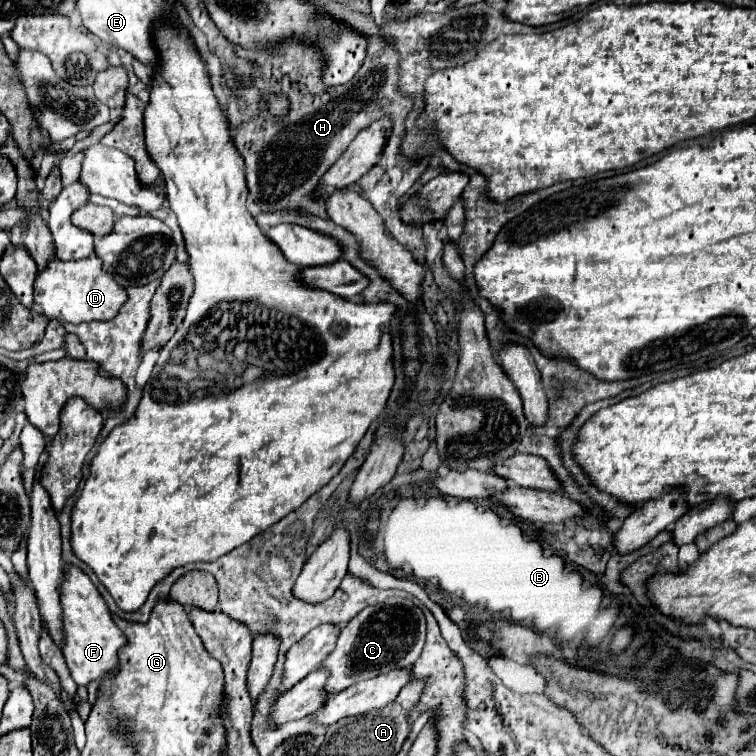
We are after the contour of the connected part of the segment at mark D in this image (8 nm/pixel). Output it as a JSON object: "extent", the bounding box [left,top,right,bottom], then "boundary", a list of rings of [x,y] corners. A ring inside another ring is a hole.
{"extent":[34,256,128,324],"boundary":[[[98,256],[74,262],[50,260],[48,268],[40,272],[36,278],[36,294],[34,294],[36,306],[50,320],[70,324],[112,320],[112,316],[116,316],[116,312],[120,312],[120,308],[124,306],[124,298],[128,298],[128,292],[120,284],[116,284],[114,276],[108,276],[108,272],[102,270]]]}

